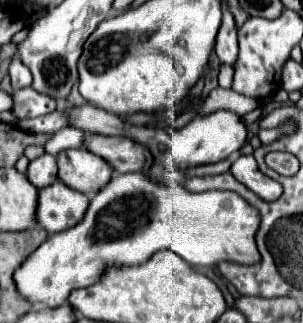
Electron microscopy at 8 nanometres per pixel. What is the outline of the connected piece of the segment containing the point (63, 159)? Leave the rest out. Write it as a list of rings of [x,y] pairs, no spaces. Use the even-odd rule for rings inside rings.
[[[86,149],[60,151],[56,159],[58,159],[58,181],[76,191],[82,191],[88,197],[98,193],[98,189],[104,187],[112,175],[110,165]]]

